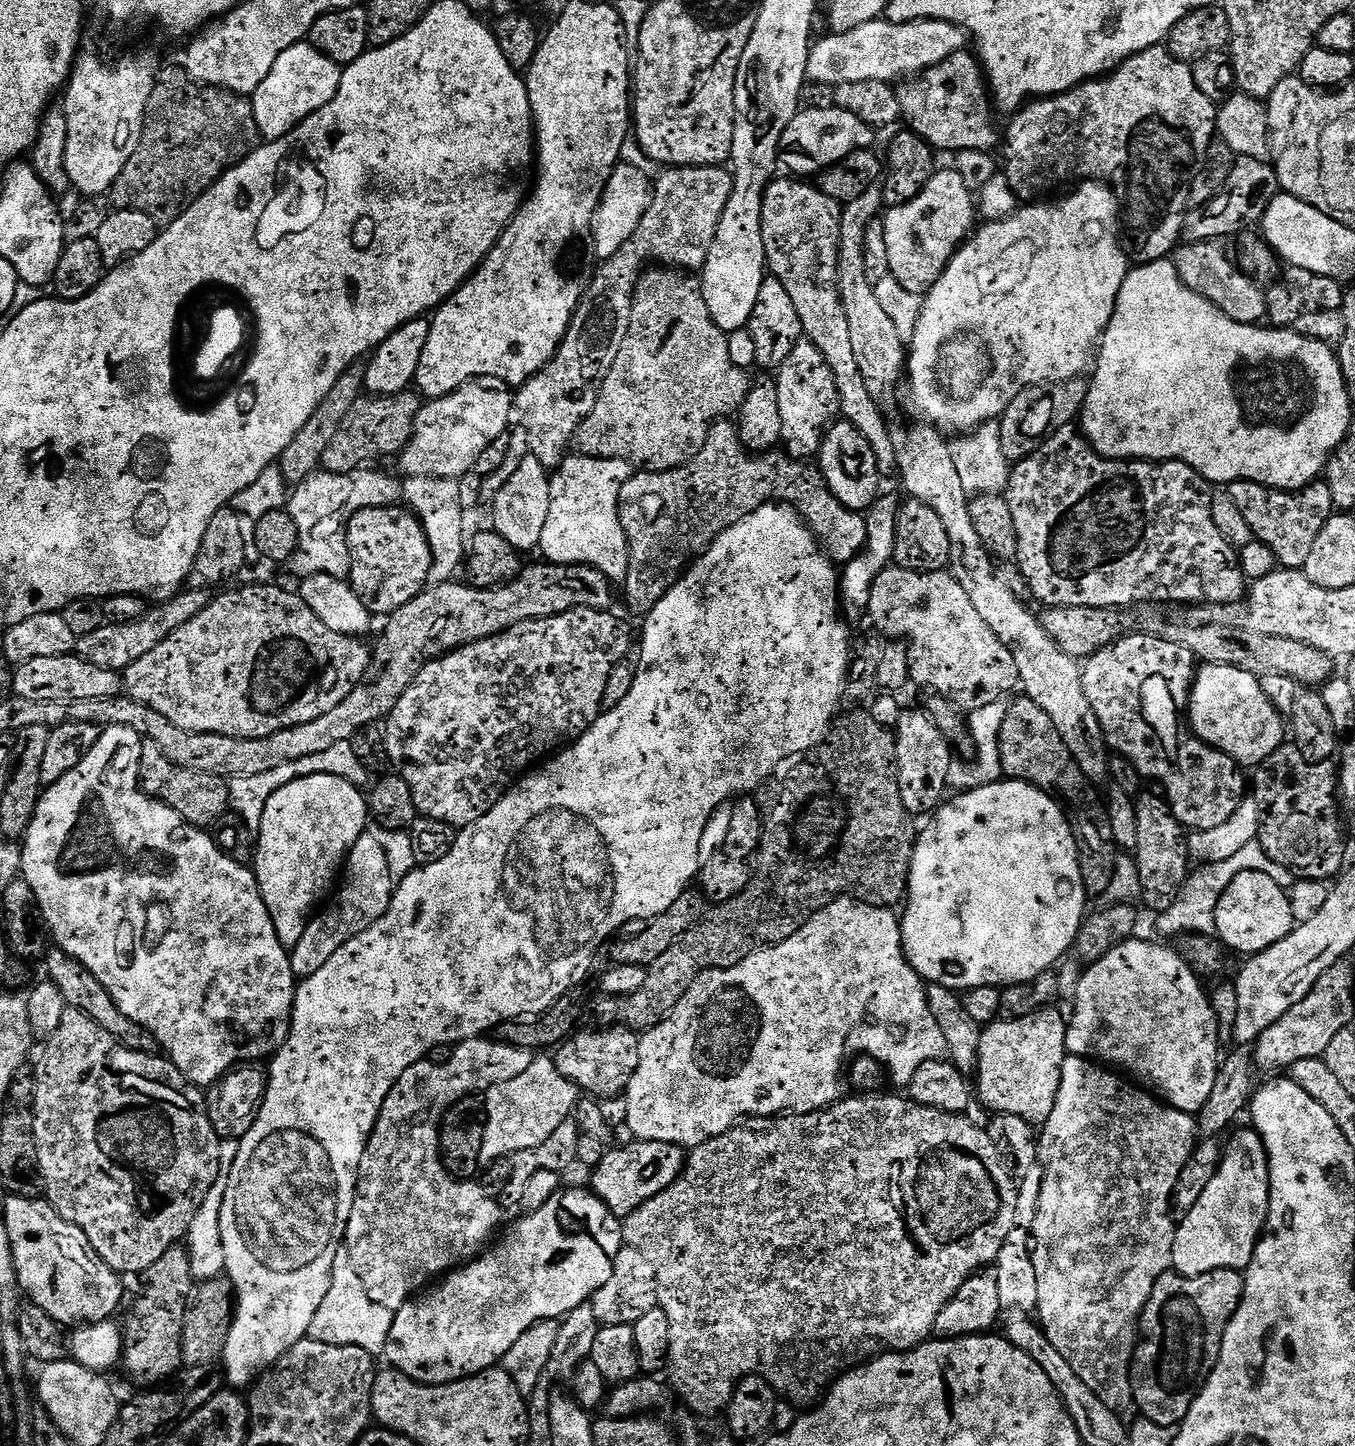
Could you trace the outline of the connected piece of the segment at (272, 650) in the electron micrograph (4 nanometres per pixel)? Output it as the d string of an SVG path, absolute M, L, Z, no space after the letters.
M248 584L245 588L236 588L233 592L222 593L217 600L216 597L209 599L206 610L202 610L198 618L190 618L186 626L178 626L178 630L174 630L174 634L170 634L166 642L158 642L158 646L154 646L150 654L138 658L138 662L124 669L122 688L131 700L150 706L150 710L158 710L158 714L170 718L174 726L187 732L226 734L234 738L266 738L278 730L286 730L290 726L302 726L306 722L314 722L314 718L322 718L322 714L330 714L330 710L334 710L334 706L338 706L342 698L349 696L354 686L362 682L368 664L372 661L369 645L366 646L364 643L363 639L343 636L330 630L330 626L326 626L326 622L322 622L318 614L314 614L314 610L310 610L310 606L306 606L306 602L295 591L287 592L286 589L275 588L272 584Z

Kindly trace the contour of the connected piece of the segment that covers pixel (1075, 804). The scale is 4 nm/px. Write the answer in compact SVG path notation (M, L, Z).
M1021 695L1019 699L1013 699L1008 704L1006 718L1002 718L1000 761L1004 776L1009 780L1032 784L1064 811L1080 851L1080 873L1085 897L1102 898L1114 877L1118 855L1105 797L1096 793L1097 785L1088 780L1078 762L1074 762L1074 754L1070 754L1066 742L1062 742L1062 734L1058 734L1058 730L1054 730L1054 722L1050 722L1050 714L1046 714L1046 710L1042 710L1042 706L1028 696Z

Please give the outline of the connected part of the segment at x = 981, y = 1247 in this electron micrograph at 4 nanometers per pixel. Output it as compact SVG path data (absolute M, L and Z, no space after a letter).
M900 1094L900 1096L856 1095L860 1096L852 1096L849 1100L841 1098L836 1103L831 1104L829 1108L819 1108L817 1112L781 1114L773 1117L754 1116L741 1120L733 1128L722 1133L721 1136L713 1136L706 1143L691 1149L687 1153L684 1168L680 1171L678 1179L666 1190L662 1190L662 1194L654 1194L654 1198L650 1198L642 1206L638 1206L638 1210L634 1210L634 1214L623 1217L622 1227L625 1245L638 1250L638 1254L646 1254L650 1266L654 1266L656 1289L658 1290L656 1303L659 1308L666 1310L666 1319L670 1322L670 1350L668 1351L667 1371L672 1372L672 1384L676 1387L677 1394L700 1416L712 1416L715 1412L723 1413L732 1400L732 1391L735 1390L737 1382L746 1376L761 1376L775 1390L777 1397L783 1398L789 1404L801 1406L801 1404L813 1403L812 1405L815 1405L825 1395L826 1389L833 1381L843 1376L845 1372L863 1365L869 1358L883 1356L886 1350L903 1354L912 1351L913 1348L919 1348L933 1335L934 1322L938 1318L938 1314L942 1314L942 1306L946 1306L946 1302L950 1302L950 1298L954 1298L954 1294L958 1294L962 1282L969 1280L974 1272L995 1265L998 1250L1002 1250L1002 1242L1006 1242L1006 1238L1014 1226L1018 1184L1008 1165L1001 1158L1000 1152L994 1146L994 1142L981 1125L979 1128L974 1121L967 1120L969 1117L964 1114L950 1114L942 1110L934 1110L930 1106L916 1104L904 1094Z

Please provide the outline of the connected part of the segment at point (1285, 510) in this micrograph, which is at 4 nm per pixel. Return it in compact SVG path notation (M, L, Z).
M1235 480L1227 485L1227 489L1230 498L1234 498L1234 506L1242 510L1242 518L1246 518L1253 537L1275 554L1277 565L1302 570L1318 534L1334 515L1330 486L1326 482L1317 482L1298 492L1284 492L1281 488L1268 488L1253 480Z

